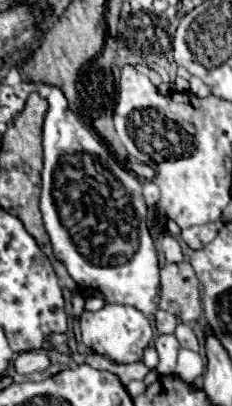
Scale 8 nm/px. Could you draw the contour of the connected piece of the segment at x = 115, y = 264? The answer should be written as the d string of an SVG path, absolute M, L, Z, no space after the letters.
M50 87L46 97L48 111L44 117L44 169L42 169L42 195L40 211L44 227L50 235L52 249L62 261L70 277L84 293L102 297L106 303L132 305L146 315L152 315L160 303L160 269L152 237L146 227L146 203L142 197L142 183L138 177L124 171L108 153L108 145L94 129L70 111L64 93Z

